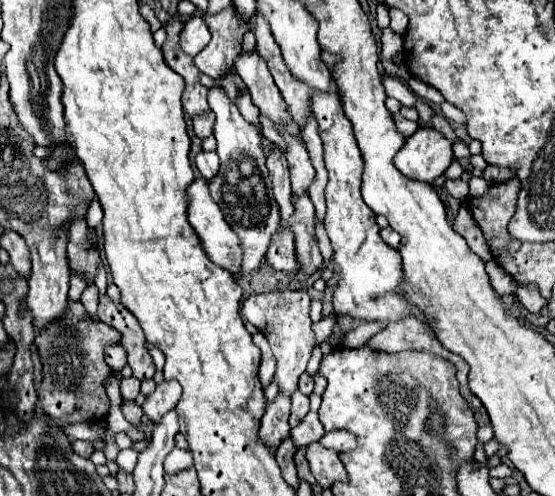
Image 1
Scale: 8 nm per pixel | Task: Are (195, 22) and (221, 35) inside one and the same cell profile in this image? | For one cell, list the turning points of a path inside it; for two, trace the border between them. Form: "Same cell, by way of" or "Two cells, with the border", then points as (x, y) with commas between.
Two cells, with the border (194, 57), (211, 40), (210, 29), (201, 16)

